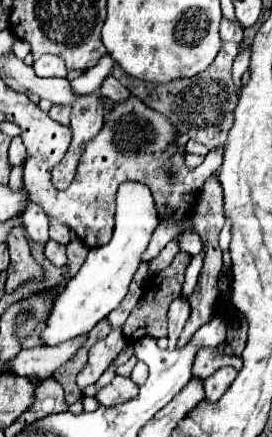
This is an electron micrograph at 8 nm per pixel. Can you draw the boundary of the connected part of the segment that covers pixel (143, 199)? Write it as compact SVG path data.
M139 181L121 183L117 191L113 237L107 245L93 247L89 251L79 273L57 295L57 303L53 305L51 317L47 319L47 327L41 333L41 339L45 345L57 345L81 333L87 333L101 319L105 319L113 309L119 307L119 303L127 295L127 289L135 271L141 265L141 255L146 250L159 222L157 205L151 195L151 189Z

